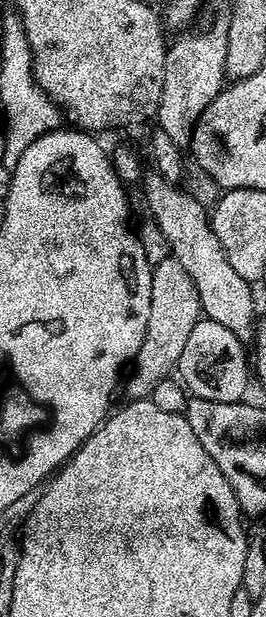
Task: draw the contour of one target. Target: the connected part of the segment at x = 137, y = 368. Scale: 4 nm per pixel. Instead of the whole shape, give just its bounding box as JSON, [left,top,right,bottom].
[123,258,203,400]

